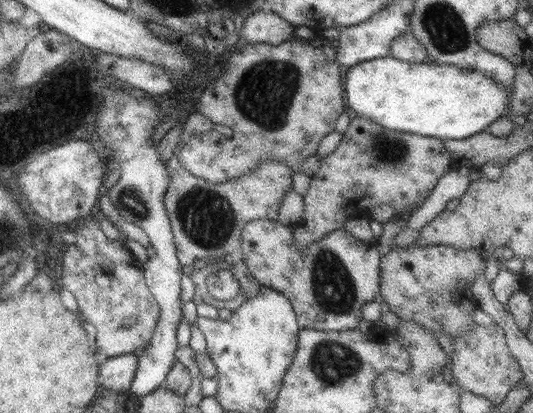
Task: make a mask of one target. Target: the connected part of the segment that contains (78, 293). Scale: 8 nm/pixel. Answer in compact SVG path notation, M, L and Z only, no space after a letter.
M81 221L75 230L75 243L61 257L61 286L69 290L79 306L81 318L95 327L92 347L106 358L144 349L157 324L160 308L147 289L140 265L119 239L107 239L98 222Z

